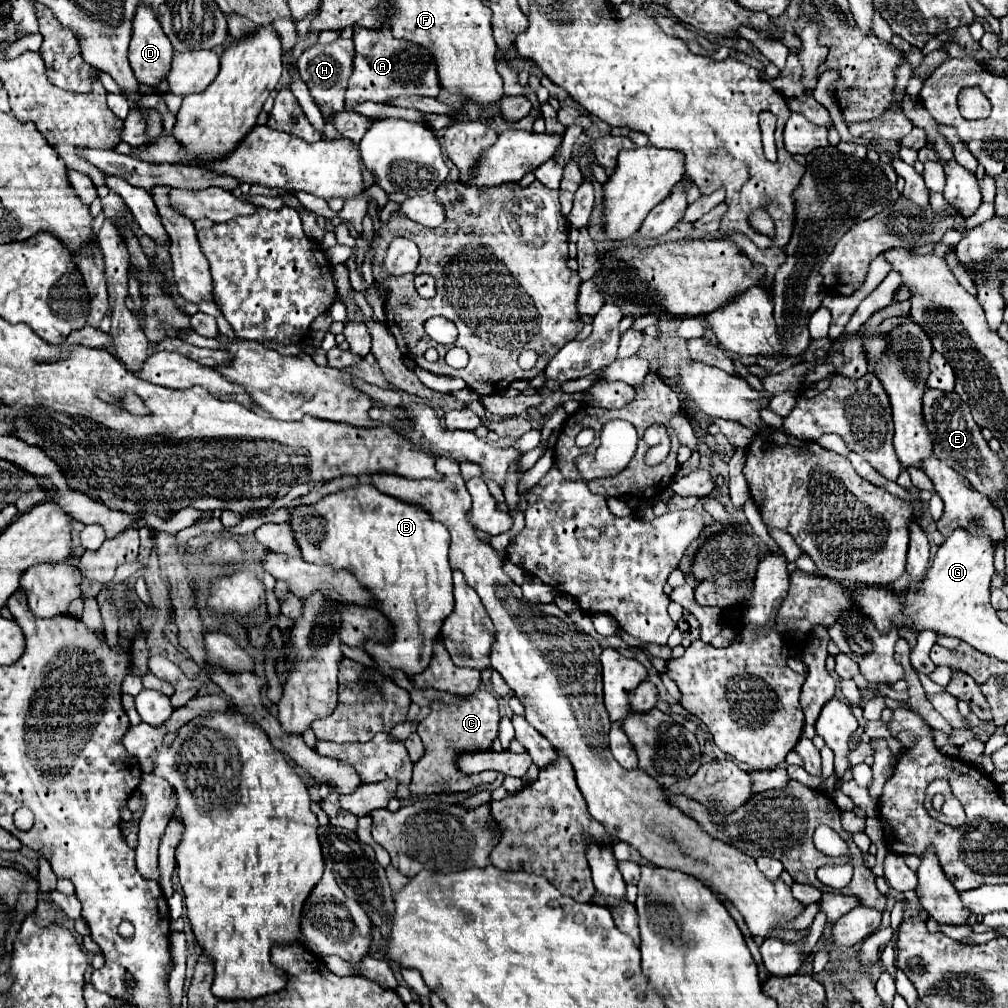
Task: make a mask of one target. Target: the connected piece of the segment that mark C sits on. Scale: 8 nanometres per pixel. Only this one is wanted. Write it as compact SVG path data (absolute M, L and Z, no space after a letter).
M474 691L460 705L450 705L444 701L434 701L430 705L430 715L418 725L418 735L426 745L426 755L414 765L414 777L410 781L412 795L434 795L434 793L468 793L478 791L484 785L490 785L498 773L484 771L478 775L462 775L454 767L454 759L458 751L454 747L460 745L480 745L482 749L490 749L494 739L498 737L498 703L494 695L488 691Z

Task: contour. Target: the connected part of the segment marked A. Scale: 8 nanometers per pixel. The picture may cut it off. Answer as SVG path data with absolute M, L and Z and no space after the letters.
M356 27L354 43L356 43L356 55L354 55L354 71L346 89L346 109L352 109L354 105L364 101L386 103L386 99L392 99L392 95L438 97L440 83L432 55L426 49L414 43L406 43L404 39L392 37L392 33L386 27L382 31Z

